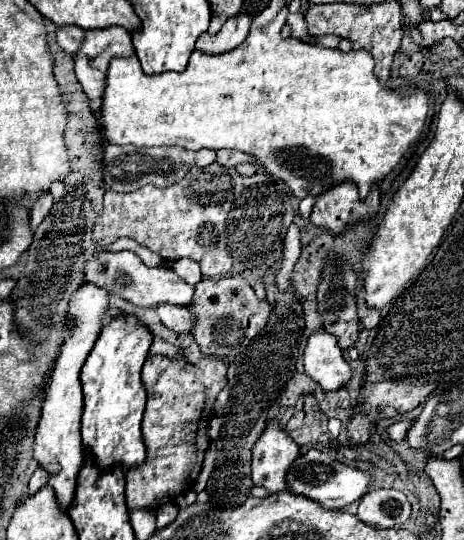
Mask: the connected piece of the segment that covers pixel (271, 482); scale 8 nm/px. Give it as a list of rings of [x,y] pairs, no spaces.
[[[271,420],[253,446],[251,478],[255,486],[267,488],[271,494],[285,490],[287,484],[283,484],[283,476],[297,454],[297,442],[279,426],[277,420]]]

